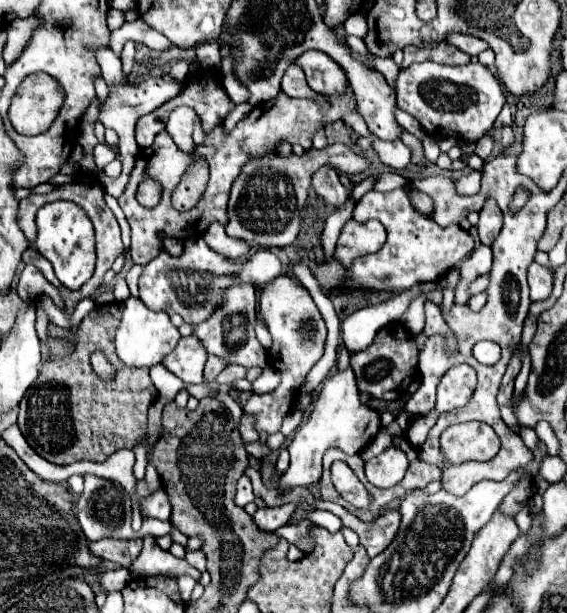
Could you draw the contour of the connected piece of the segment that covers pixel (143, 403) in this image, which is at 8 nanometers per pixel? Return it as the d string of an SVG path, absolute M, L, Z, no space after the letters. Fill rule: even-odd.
M100 305L82 319L76 329L62 329L48 325L48 333L54 339L66 339L74 349L60 359L46 359L36 383L24 393L20 401L18 427L28 445L44 459L56 465L68 465L74 461L104 463L120 449L132 449L146 435L146 413L158 397L154 383L150 381L146 367L124 365L114 351L114 333L120 325L122 305ZM96 349L104 353L110 365L116 369L112 381L100 381L88 363L88 355Z

